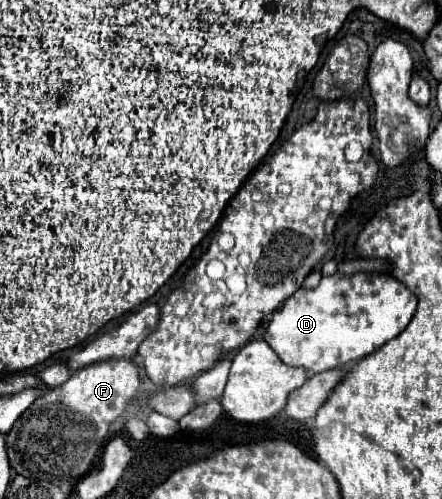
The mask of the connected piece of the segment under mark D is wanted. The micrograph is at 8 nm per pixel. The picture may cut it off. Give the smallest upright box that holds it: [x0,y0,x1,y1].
[264,274,416,374]

